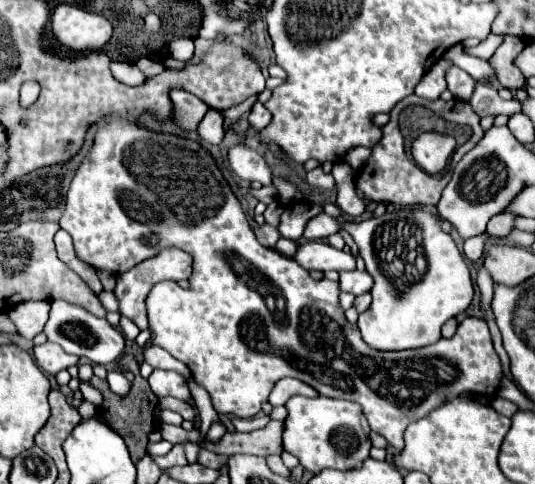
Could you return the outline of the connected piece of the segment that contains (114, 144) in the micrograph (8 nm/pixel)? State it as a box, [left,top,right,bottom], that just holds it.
[60,117,502,451]

